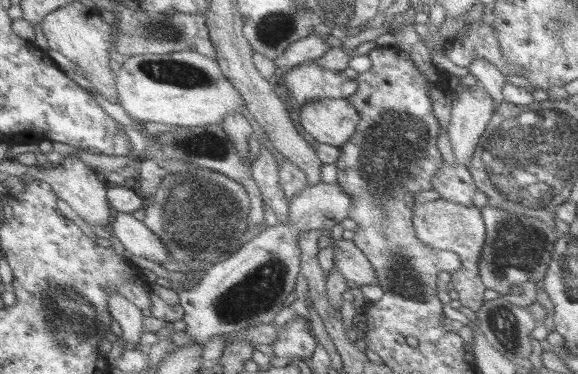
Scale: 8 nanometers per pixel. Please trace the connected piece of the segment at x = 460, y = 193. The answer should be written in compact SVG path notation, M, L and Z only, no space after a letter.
M442 159L440 162L437 174L429 178L431 189L438 193L441 199L464 207L473 207L472 197L475 195L476 187L466 167L457 163L449 166Z

